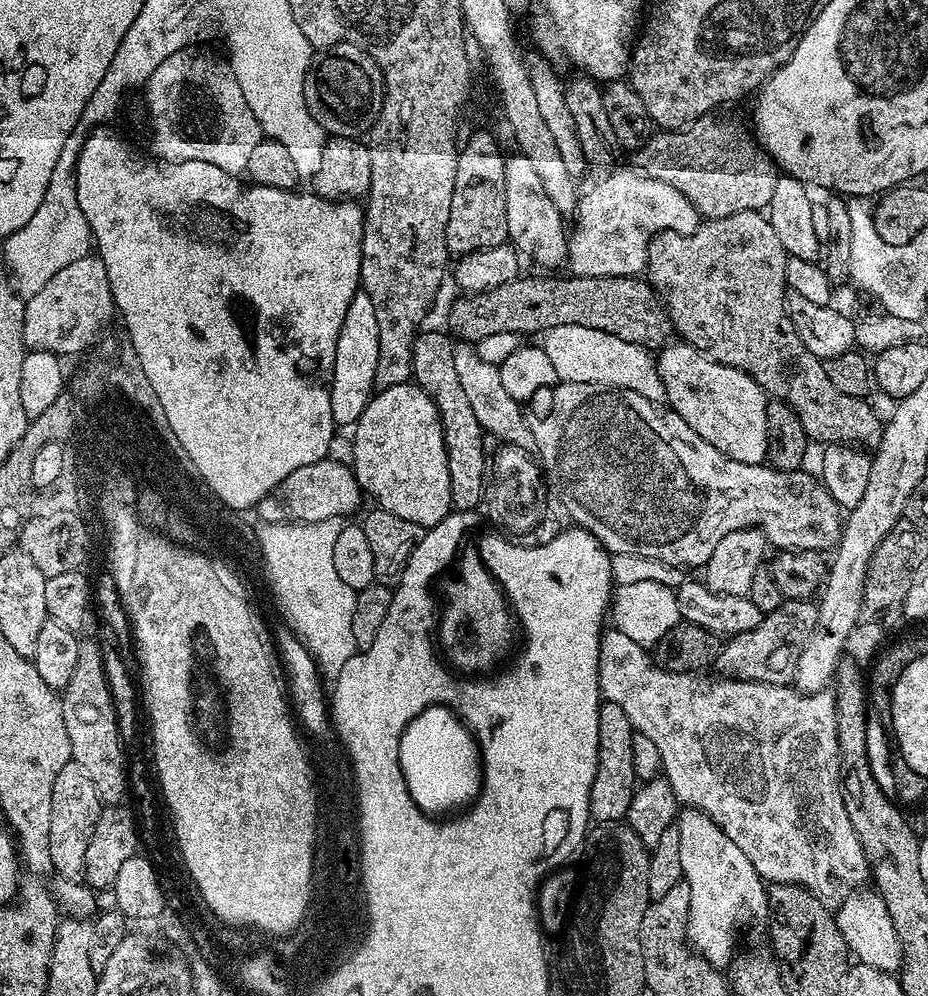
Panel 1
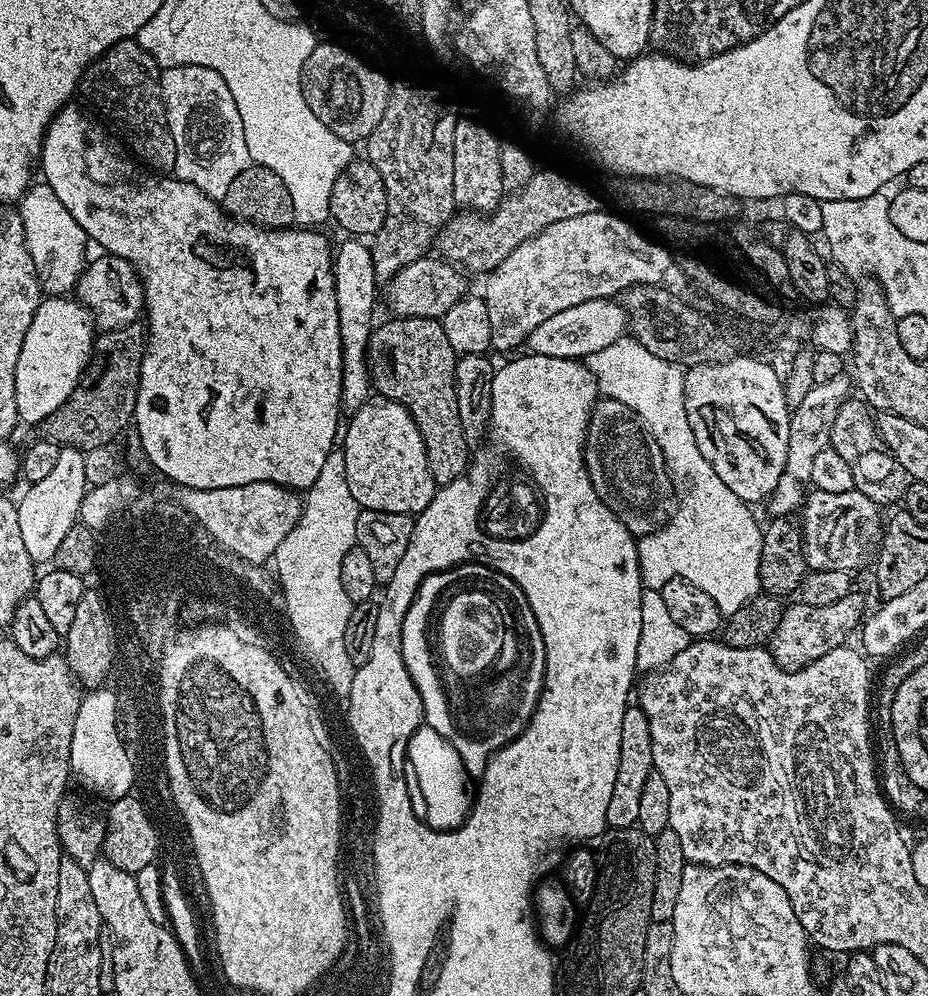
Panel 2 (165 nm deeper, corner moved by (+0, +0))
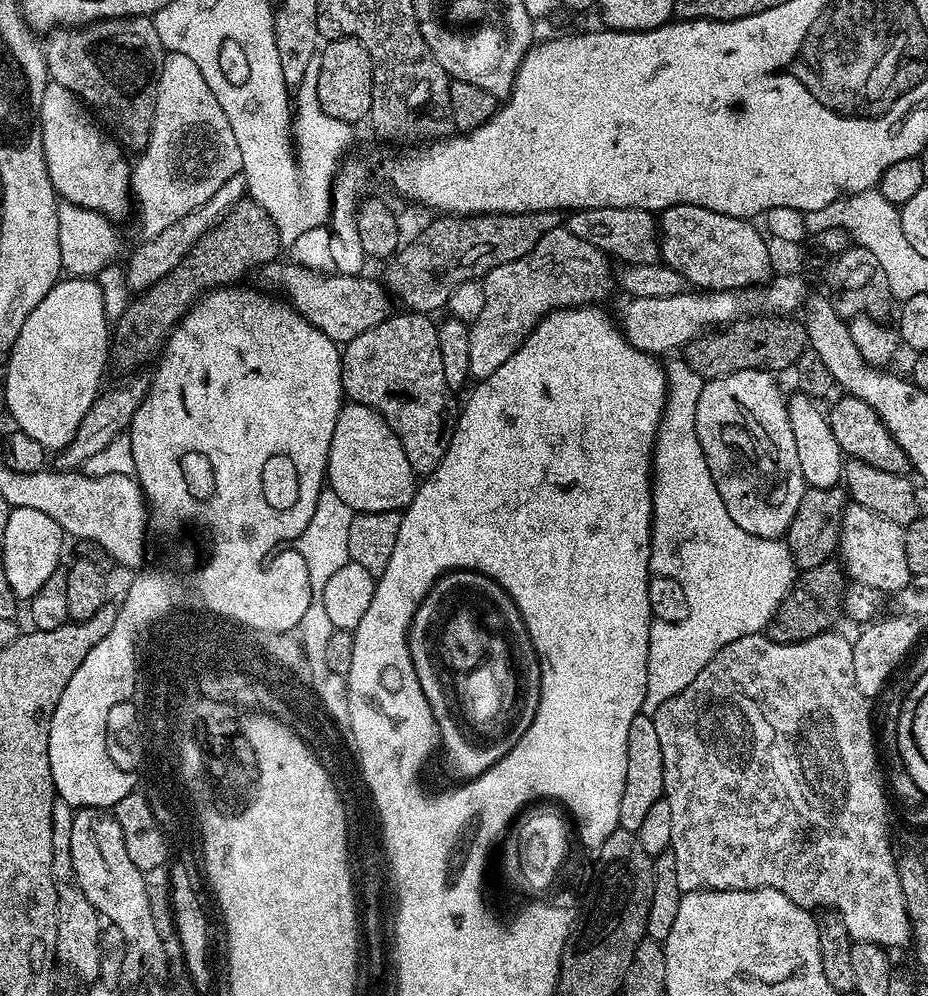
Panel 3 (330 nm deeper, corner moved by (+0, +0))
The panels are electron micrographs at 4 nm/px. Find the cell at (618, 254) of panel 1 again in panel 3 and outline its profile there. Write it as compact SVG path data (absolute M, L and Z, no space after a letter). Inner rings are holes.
M558 227L542 237L526 256L514 262L506 262L494 270L490 270L482 278L486 306L482 306L482 314L471 321L469 327L470 344L517 344L519 348L537 324L548 315L562 308L579 308L596 302L614 280L614 268L610 265L609 257L602 250L582 242L582 238L574 238L574 234Z

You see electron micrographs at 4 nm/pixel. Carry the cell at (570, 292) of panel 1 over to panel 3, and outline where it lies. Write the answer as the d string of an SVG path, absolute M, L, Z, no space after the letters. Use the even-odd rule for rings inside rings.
M756 314L751 318L753 320L737 319L727 326L706 331L689 341L683 349L683 359L705 381L734 374L738 370L780 374L783 368L791 369L795 366L800 355L808 348L808 335L803 323L799 319L781 318L776 314Z

